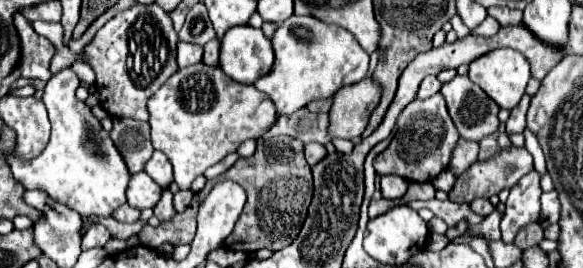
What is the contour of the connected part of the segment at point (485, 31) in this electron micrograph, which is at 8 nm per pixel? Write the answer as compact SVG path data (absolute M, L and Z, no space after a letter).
M486 18L472 34L478 34L478 36L492 36L494 32L498 32L498 28L500 28L500 24L494 20L494 18Z

